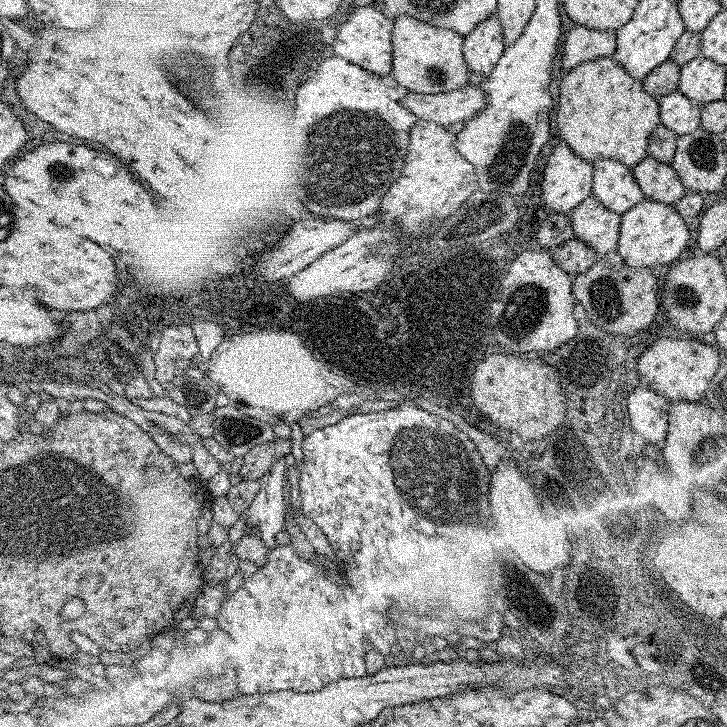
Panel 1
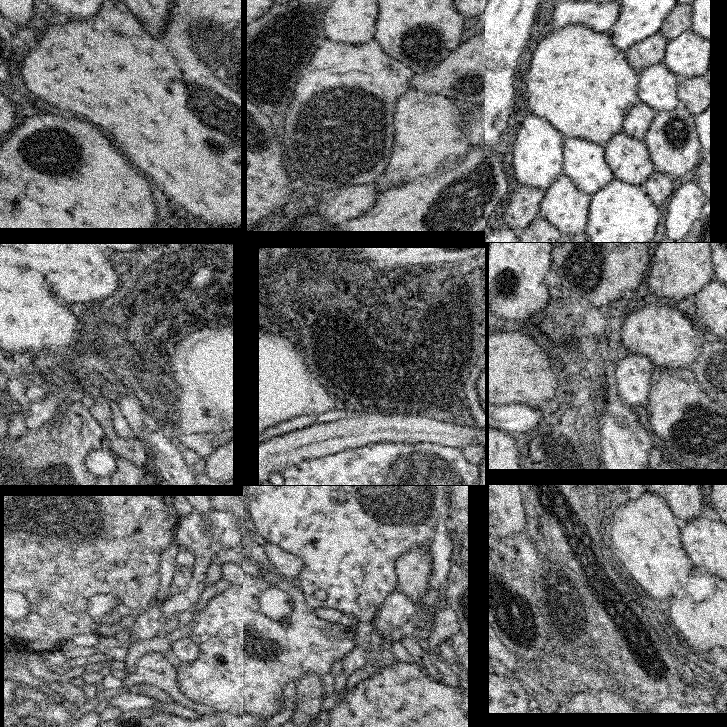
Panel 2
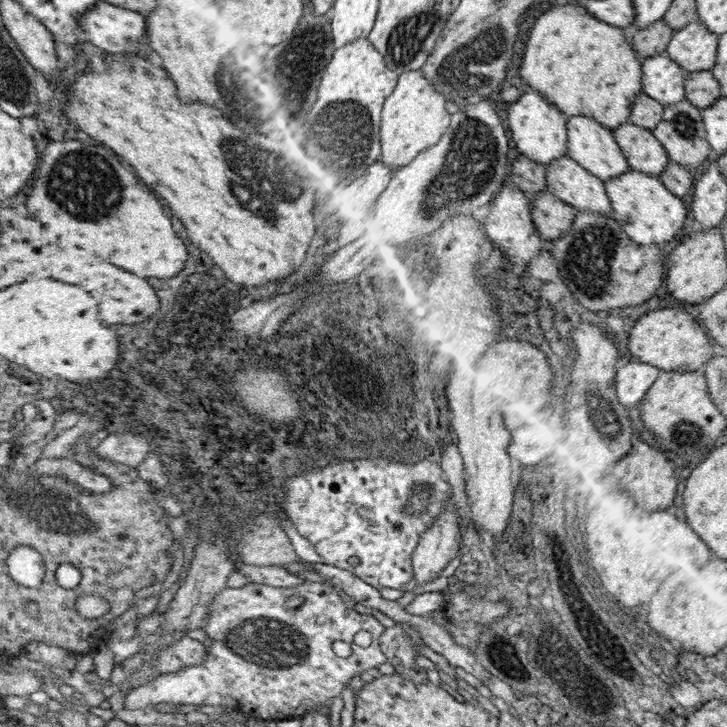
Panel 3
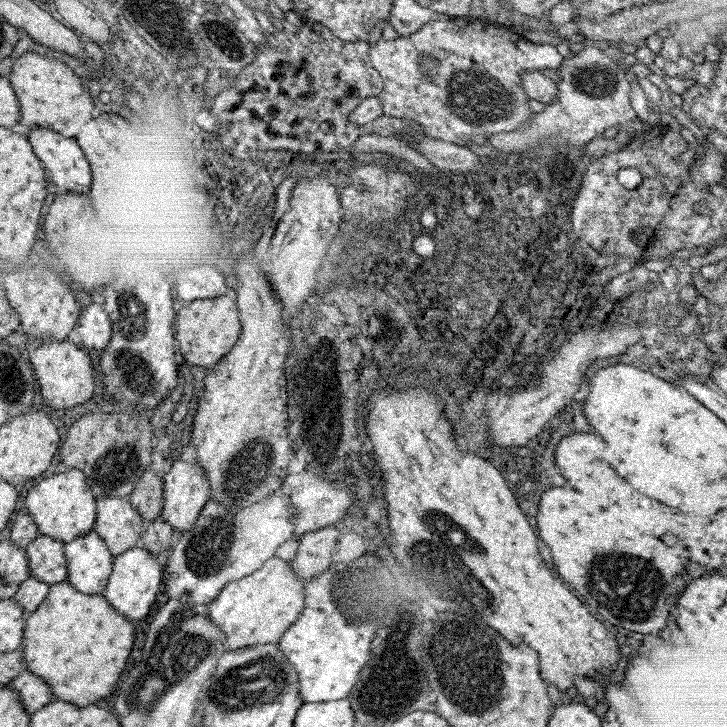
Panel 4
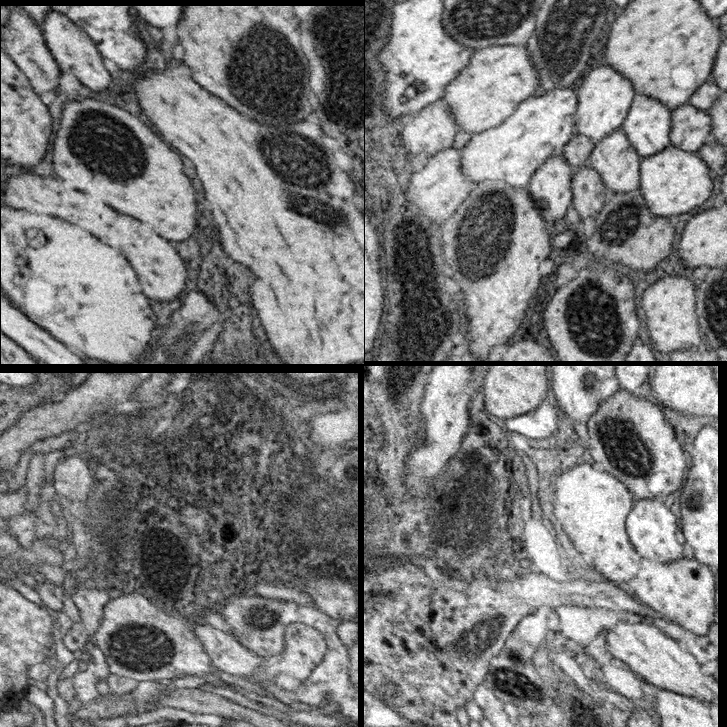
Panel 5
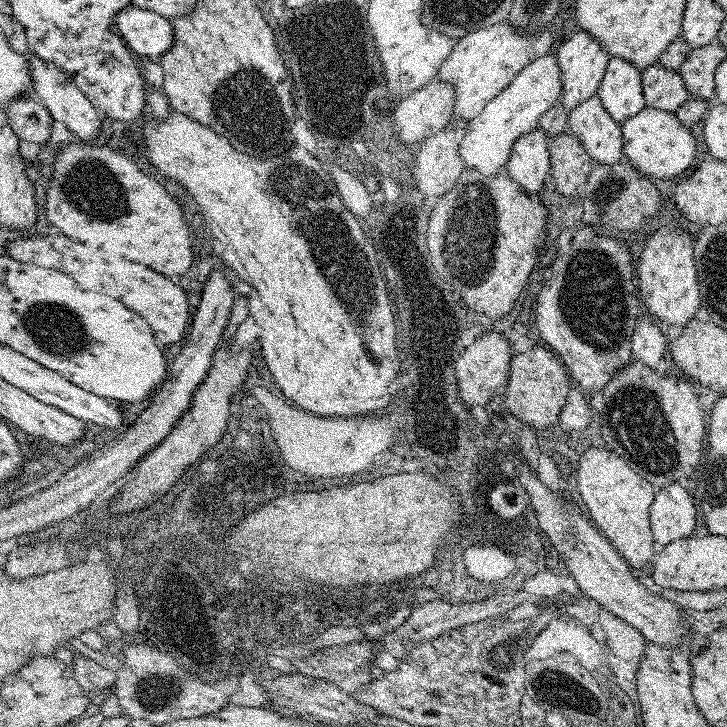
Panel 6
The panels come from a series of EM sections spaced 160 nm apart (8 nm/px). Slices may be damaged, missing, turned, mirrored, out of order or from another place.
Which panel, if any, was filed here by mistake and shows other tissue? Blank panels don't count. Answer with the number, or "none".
none

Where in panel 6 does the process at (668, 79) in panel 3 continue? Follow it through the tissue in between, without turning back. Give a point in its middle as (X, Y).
(702, 19)

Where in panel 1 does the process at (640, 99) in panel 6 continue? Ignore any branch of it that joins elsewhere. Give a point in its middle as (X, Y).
(615, 185)

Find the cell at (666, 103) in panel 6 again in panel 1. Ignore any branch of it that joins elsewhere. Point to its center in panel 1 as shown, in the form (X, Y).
(659, 182)

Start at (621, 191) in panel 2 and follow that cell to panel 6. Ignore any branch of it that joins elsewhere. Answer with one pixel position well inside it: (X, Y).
(655, 143)

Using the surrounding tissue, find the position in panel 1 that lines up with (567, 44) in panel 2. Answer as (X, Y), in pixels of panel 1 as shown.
(591, 59)

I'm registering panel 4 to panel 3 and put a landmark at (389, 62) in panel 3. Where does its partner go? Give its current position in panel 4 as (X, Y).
(293, 655)

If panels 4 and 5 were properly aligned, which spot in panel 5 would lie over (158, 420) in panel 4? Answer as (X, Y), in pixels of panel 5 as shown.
(571, 285)

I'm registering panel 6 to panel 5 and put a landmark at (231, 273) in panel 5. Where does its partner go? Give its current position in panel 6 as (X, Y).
(228, 295)

